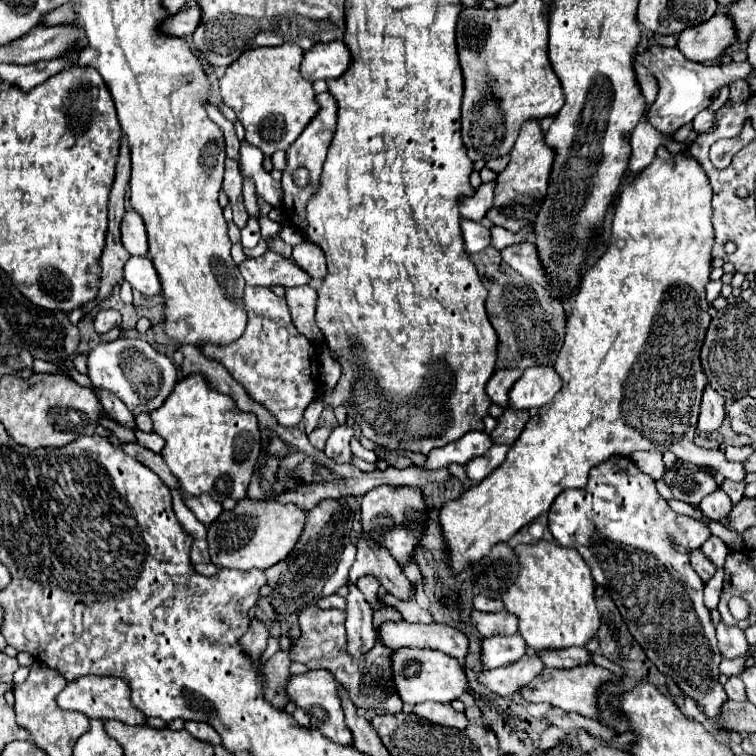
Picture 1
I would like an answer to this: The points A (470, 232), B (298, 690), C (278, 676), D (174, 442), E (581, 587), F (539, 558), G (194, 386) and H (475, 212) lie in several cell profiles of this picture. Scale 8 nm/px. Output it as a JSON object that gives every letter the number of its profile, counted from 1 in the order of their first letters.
{"A":1,"B":2,"C":3,"D":4,"E":5,"F":5,"G":4,"H":6}

